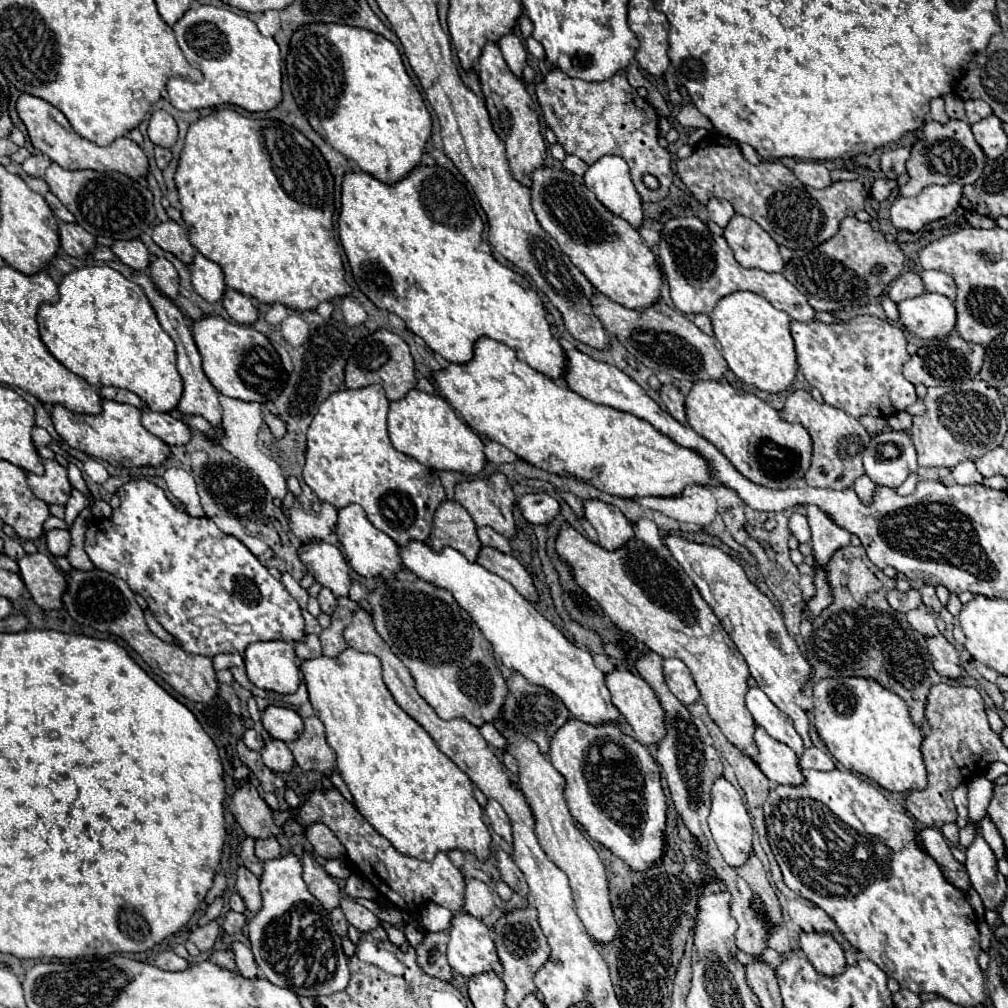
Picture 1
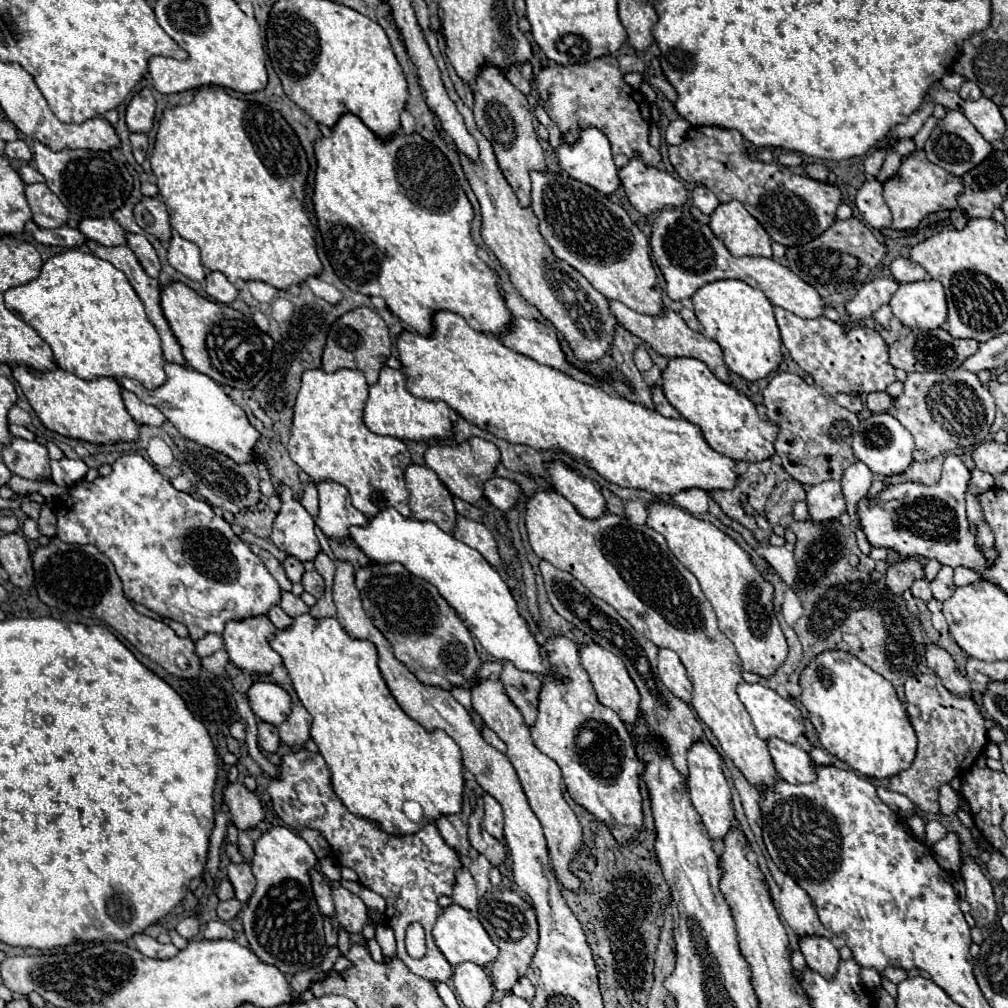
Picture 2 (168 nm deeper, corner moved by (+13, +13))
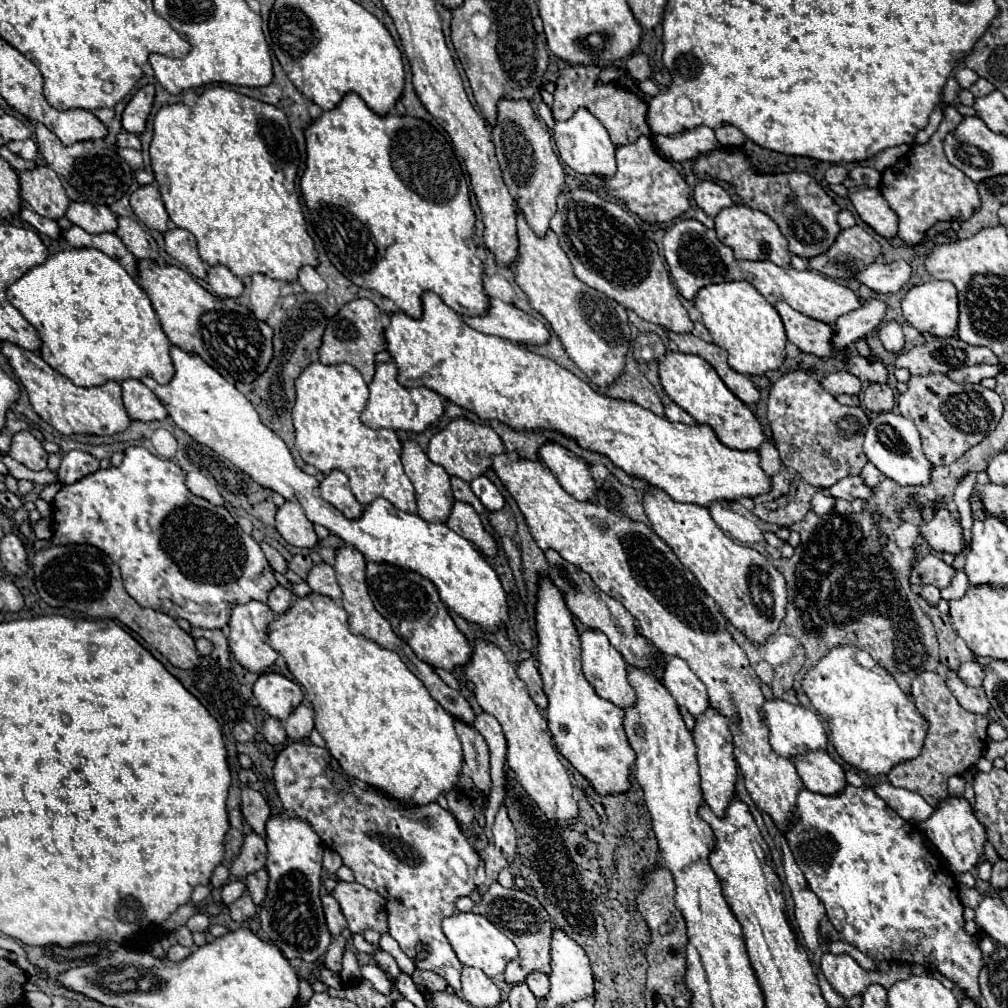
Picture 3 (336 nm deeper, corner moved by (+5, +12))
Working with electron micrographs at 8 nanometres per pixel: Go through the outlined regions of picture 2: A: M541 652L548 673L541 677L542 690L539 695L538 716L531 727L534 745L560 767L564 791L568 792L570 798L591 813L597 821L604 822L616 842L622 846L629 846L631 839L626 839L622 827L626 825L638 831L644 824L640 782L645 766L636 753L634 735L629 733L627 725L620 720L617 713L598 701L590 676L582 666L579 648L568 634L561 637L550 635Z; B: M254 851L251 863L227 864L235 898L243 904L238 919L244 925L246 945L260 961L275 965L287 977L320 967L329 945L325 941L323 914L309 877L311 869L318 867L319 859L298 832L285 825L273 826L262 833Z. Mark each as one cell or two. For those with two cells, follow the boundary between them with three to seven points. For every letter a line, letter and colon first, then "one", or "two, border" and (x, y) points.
A: one
B: two, border (250, 863), (255, 886), (247, 900), (242, 903)

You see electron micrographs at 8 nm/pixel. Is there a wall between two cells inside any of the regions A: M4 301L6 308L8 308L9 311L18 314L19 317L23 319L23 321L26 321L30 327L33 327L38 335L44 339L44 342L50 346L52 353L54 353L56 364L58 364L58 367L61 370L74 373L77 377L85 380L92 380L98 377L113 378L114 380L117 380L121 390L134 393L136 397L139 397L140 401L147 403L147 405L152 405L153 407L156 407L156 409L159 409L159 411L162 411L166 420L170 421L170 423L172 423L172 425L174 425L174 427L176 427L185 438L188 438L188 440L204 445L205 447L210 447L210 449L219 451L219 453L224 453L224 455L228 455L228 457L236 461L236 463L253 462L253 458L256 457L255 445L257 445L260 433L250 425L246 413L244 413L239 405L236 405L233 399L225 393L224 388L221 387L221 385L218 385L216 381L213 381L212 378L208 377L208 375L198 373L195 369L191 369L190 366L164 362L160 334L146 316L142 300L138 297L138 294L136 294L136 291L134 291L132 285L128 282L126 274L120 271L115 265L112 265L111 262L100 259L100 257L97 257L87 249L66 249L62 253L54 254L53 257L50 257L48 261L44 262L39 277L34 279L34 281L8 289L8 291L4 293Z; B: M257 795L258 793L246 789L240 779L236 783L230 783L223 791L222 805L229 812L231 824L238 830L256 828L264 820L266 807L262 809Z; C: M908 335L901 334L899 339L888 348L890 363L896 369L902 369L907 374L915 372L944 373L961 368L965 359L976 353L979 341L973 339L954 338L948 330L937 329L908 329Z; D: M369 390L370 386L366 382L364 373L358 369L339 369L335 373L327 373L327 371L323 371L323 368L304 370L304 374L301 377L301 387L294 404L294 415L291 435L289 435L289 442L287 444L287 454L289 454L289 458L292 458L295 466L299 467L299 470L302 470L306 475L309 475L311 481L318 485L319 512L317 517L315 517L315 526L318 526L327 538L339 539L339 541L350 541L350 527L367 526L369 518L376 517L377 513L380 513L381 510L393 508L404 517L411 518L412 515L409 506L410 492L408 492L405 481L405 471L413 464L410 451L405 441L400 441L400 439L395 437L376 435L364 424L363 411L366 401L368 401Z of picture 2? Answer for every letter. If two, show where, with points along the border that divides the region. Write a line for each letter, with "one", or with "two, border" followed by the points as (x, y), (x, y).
A: two, border (165, 363), (164, 381), (155, 388), (145, 388), (134, 378), (120, 377), (117, 380)
B: one
C: one
D: two, border (317, 484), (324, 480), (338, 482), (348, 491), (351, 503), (368, 518)

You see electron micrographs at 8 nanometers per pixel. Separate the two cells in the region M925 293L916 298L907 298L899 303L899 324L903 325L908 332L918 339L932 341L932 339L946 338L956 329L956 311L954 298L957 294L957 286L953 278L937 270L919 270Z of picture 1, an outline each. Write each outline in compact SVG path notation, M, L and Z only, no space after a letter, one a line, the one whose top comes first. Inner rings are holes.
M919 270L922 285L924 285L925 293L937 293L947 296L952 301L956 298L957 286L953 278L937 270Z
M924 293L899 303L899 324L918 339L946 338L956 329L954 301L937 293Z

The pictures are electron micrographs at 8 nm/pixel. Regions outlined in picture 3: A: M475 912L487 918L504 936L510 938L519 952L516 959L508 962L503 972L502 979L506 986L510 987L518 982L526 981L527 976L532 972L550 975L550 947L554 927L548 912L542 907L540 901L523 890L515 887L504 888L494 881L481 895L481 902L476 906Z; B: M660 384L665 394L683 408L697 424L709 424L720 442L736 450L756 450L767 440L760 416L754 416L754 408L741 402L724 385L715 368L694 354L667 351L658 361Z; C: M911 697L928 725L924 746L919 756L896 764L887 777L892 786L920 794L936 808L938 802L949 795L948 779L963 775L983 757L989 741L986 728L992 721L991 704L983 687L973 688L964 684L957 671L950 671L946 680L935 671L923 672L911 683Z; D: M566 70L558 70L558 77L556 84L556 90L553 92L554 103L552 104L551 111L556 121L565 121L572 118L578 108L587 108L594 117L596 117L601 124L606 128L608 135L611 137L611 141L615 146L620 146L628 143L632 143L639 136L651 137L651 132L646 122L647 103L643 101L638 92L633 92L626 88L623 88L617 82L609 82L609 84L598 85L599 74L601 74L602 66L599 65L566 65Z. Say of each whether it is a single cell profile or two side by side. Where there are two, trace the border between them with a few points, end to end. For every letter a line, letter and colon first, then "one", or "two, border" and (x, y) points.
A: one
B: one
C: two, border (945, 680), (945, 684), (950, 692), (964, 708), (974, 713), (989, 715)
D: one

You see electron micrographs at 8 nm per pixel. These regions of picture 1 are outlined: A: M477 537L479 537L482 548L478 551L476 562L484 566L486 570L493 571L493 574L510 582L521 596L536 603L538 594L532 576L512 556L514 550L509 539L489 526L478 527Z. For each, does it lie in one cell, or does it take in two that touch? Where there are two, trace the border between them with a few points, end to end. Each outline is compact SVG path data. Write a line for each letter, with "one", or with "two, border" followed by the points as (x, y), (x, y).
A: two, border (482, 546), (496, 547), (511, 555)

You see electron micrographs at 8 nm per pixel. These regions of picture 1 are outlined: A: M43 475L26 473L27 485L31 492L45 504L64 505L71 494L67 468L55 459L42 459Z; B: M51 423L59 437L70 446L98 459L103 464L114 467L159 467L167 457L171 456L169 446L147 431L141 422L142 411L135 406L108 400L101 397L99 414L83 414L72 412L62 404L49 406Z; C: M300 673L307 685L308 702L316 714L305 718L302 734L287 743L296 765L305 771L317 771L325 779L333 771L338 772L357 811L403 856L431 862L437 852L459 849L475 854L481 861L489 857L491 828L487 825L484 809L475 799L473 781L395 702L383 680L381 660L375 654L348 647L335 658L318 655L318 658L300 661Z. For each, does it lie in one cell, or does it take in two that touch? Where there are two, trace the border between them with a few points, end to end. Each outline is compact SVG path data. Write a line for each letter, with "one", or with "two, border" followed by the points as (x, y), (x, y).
A: one
B: one
C: two, border (316, 714), (324, 726), (326, 743), (334, 752), (335, 770)

